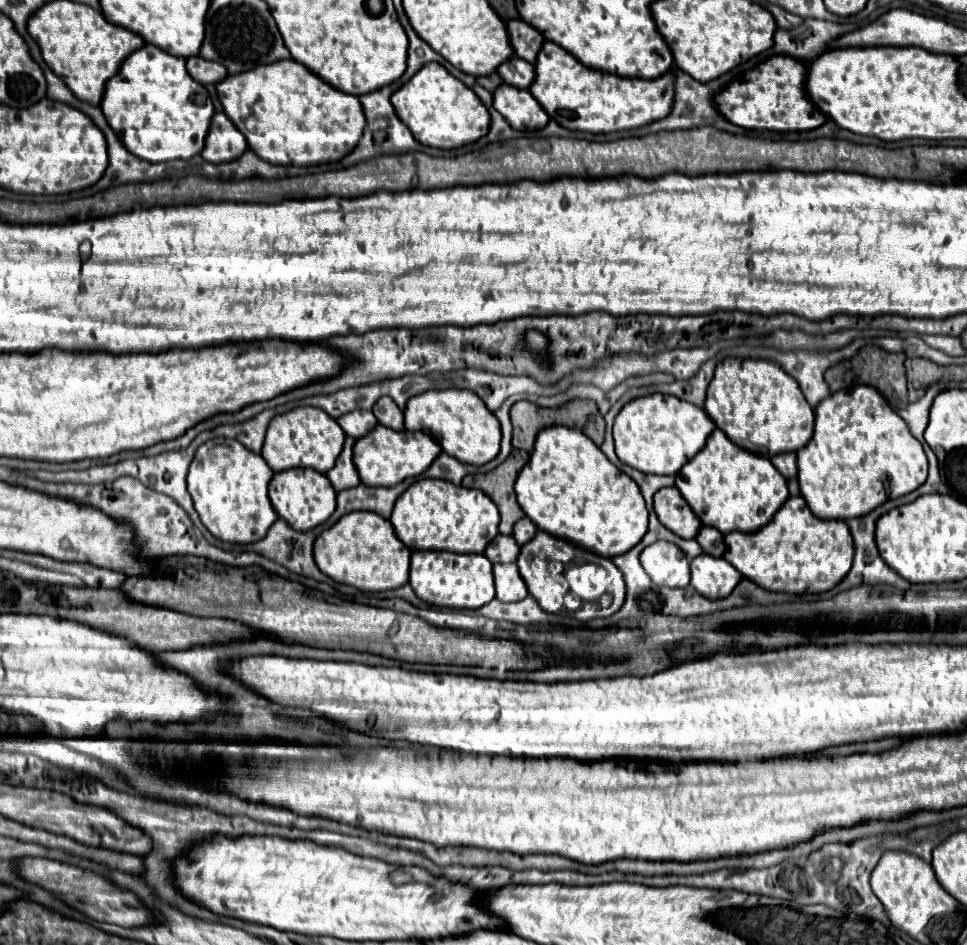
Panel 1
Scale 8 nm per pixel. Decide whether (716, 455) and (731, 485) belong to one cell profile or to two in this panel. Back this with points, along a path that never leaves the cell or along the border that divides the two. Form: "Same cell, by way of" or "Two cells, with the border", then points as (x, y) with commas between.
Same cell, by way of (722, 464), (730, 470)

